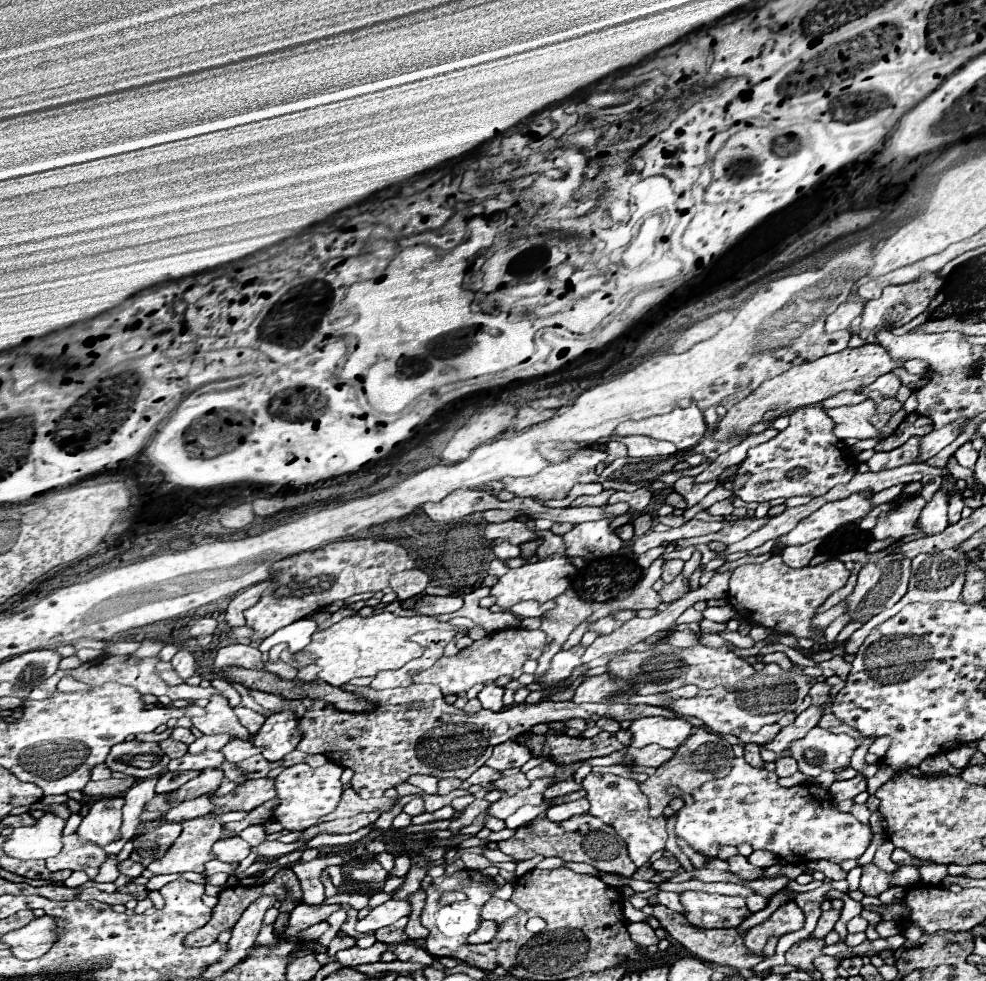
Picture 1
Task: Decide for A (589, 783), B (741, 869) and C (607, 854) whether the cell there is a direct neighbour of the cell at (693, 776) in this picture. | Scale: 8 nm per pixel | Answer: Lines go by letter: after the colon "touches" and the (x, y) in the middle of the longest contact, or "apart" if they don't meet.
A: touches (648, 802)
B: apart
C: apart

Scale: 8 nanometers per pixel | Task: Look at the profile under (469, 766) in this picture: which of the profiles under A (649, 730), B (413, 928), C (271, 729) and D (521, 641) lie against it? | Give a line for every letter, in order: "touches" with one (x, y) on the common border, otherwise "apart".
A: touches (655, 715)
B: apart
C: touches (299, 732)
D: touches (433, 684)

